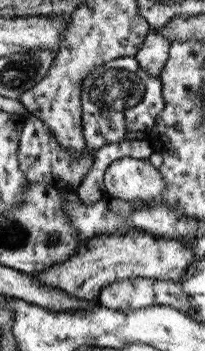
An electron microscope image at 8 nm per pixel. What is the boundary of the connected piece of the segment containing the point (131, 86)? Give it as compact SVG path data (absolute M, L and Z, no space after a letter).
M126 57L97 66L82 81L81 127L84 133L87 150L97 152L100 147L125 140L145 140L153 129L156 117L164 110L165 100L162 94L161 77L153 77L145 73L134 57Z

